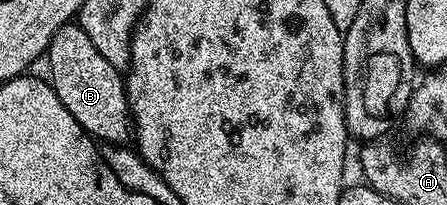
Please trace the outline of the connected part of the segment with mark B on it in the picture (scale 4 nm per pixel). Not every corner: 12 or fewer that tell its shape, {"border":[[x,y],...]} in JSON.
{"border":[[80,24],[49,41],[47,80],[90,137],[124,146],[122,70]]}

